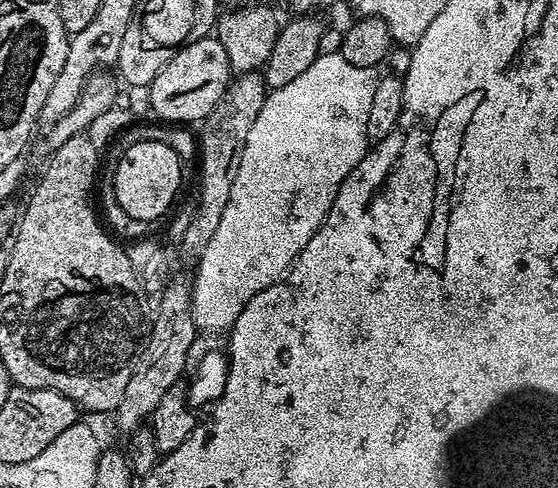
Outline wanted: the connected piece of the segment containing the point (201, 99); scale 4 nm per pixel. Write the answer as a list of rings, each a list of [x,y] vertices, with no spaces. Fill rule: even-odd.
[[[210,34],[199,38],[199,42],[182,44],[177,49],[175,58],[171,58],[171,62],[167,62],[167,66],[163,66],[159,74],[155,74],[147,89],[149,104],[157,115],[154,117],[158,121],[172,122],[177,126],[188,125],[188,120],[204,121],[219,98],[223,98],[230,79],[227,50],[223,50],[216,35]]]

